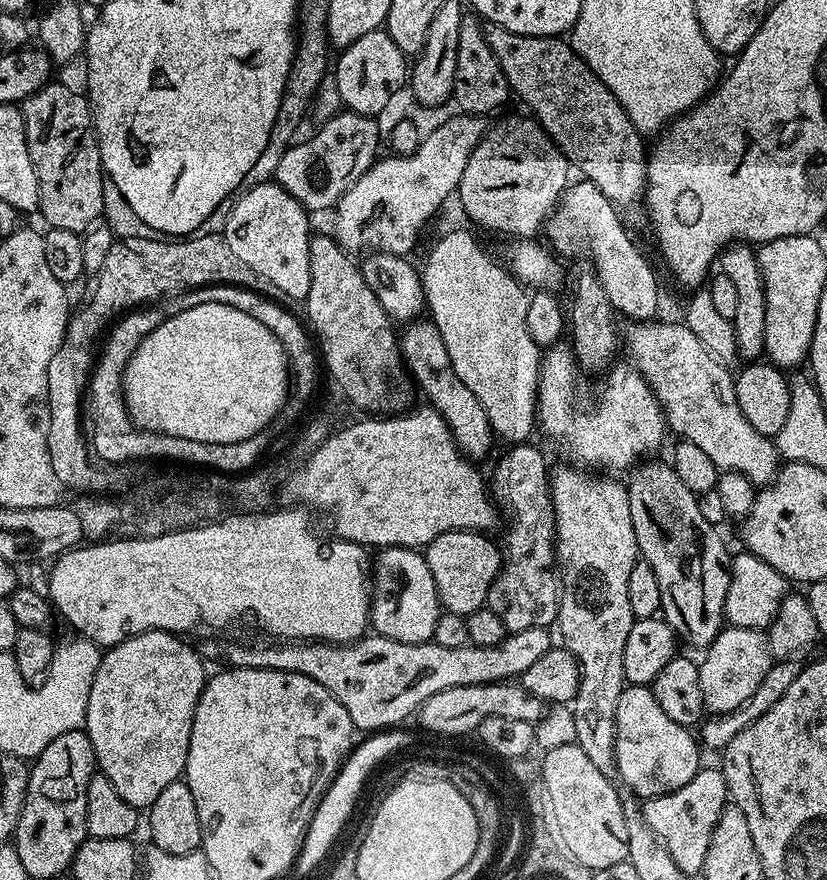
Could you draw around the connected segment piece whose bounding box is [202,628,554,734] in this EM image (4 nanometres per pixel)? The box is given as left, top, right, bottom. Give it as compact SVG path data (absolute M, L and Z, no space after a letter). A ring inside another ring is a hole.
M531 628L521 632L505 635L500 644L489 648L479 648L477 644L454 646L438 646L435 642L426 644L407 644L394 642L385 636L365 634L351 644L326 644L323 642L268 642L272 644L231 644L228 640L208 640L202 647L202 652L209 661L225 660L225 665L234 668L273 668L283 672L297 672L314 682L318 682L350 714L353 729L364 731L364 734L375 734L381 730L392 730L403 722L407 716L415 717L421 706L431 696L442 690L465 688L475 684L498 684L515 681L542 654L546 654L554 646L551 631L548 628Z

